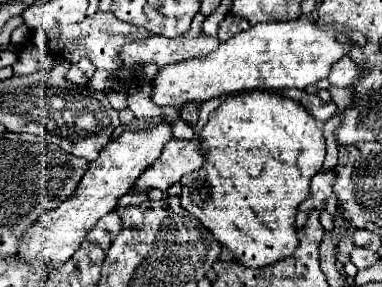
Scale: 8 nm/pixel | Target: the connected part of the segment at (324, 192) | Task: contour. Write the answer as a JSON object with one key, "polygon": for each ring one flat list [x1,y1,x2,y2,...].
{"polygon":[[333,168,315,174,311,180,311,192,299,208,301,210,313,210,315,204,319,204,319,208,327,208,331,214,335,214,337,196,333,196,333,180,337,180]]}

